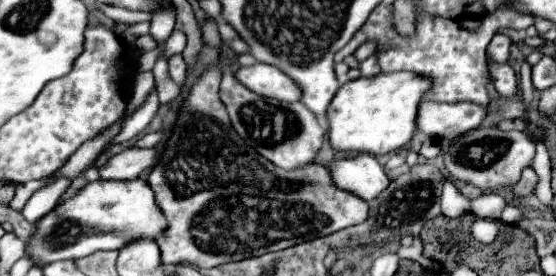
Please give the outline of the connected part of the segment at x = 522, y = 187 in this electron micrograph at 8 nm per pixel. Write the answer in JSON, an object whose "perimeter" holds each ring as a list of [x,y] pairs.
{"perimeter":[[[525,168],[522,171],[522,177],[520,177],[520,181],[514,185],[514,195],[516,195],[516,197],[524,197],[524,195],[532,193],[532,191],[534,191],[534,185],[536,185],[536,181],[538,181],[538,177],[536,177],[534,169]]]}

